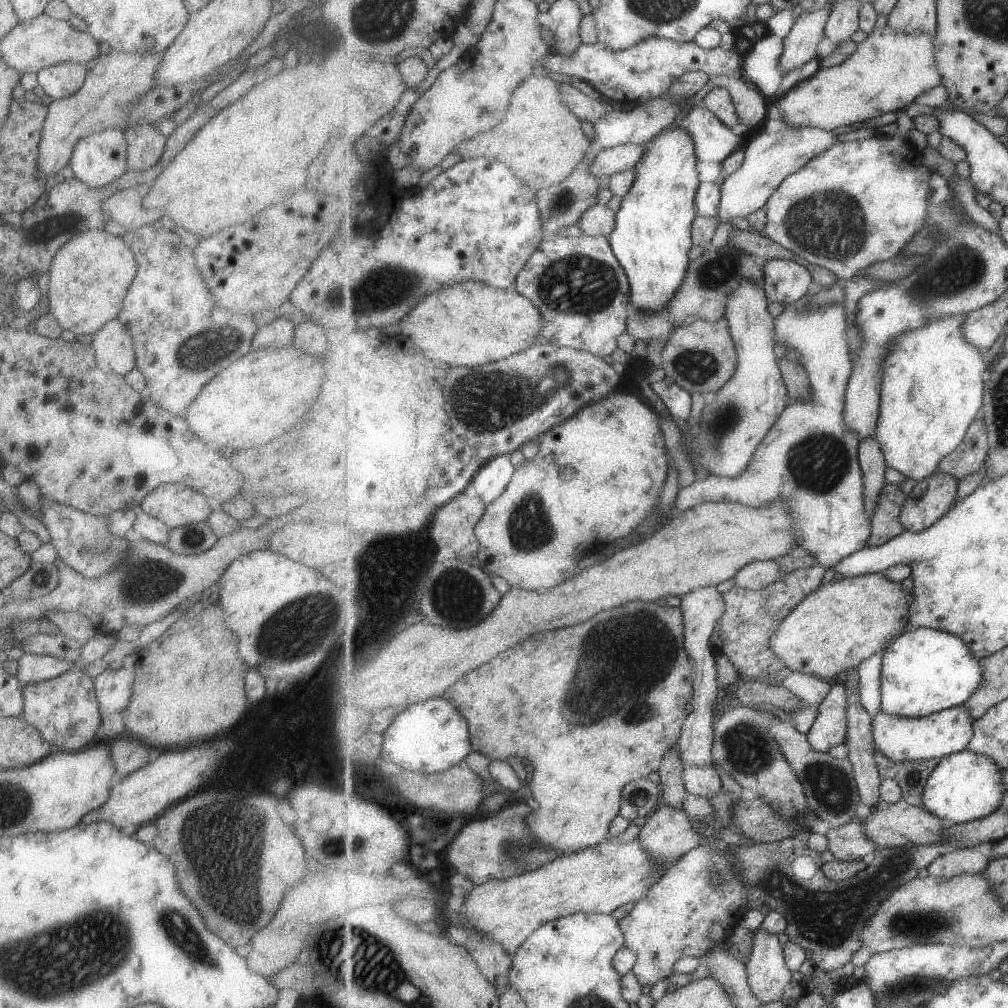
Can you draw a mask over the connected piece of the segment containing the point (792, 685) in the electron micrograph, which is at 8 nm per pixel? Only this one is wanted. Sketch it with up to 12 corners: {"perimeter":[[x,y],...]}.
{"perimeter":[[796,671],[779,682],[808,705],[821,705],[832,690],[825,680]]}

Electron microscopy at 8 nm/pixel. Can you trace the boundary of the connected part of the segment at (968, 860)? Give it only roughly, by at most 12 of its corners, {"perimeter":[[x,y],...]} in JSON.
{"perimeter":[[964,847],[939,856],[928,871],[946,879],[983,873],[991,858]]}

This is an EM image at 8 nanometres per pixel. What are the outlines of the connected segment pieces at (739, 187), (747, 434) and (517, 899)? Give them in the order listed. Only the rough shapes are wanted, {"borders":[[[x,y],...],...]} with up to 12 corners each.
{"borders":[[[786,127],[745,144],[722,184],[720,221],[763,209],[783,180],[837,143]],[[766,289],[726,318],[736,374],[701,412],[710,475],[739,477],[787,407]],[[606,839],[477,885],[459,912],[514,956],[549,921],[610,915],[666,872]]]}

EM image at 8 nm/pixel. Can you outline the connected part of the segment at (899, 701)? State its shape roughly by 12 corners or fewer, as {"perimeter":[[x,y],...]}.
{"perimeter":[[922,627],[886,650],[882,712],[963,705],[981,661],[954,633]]}

